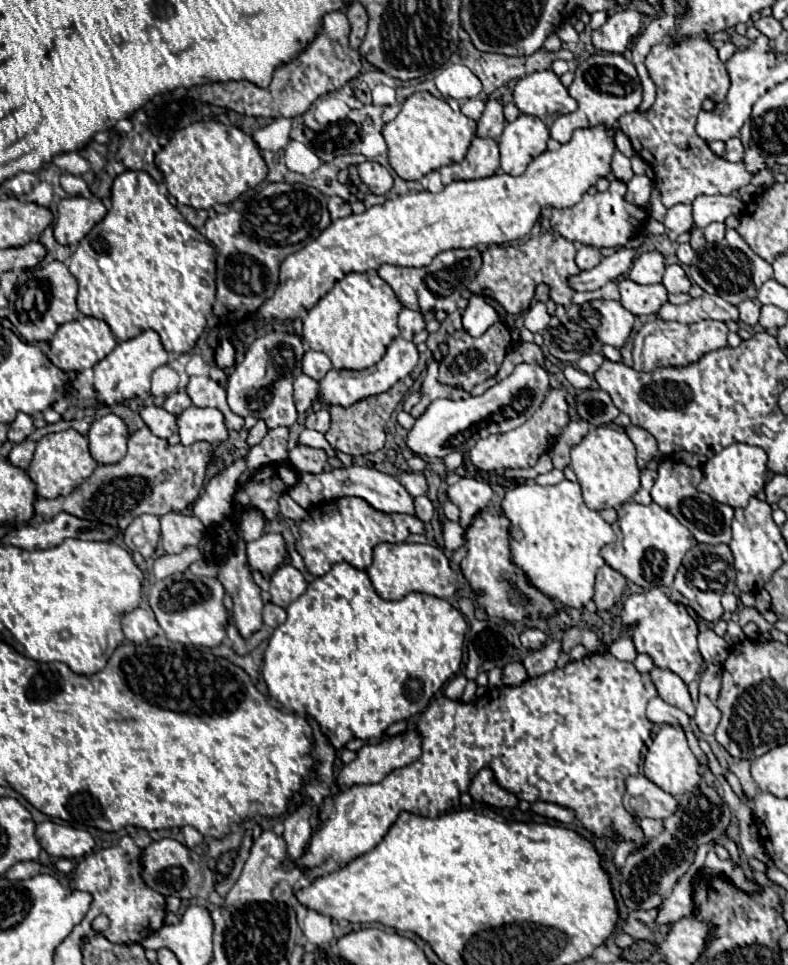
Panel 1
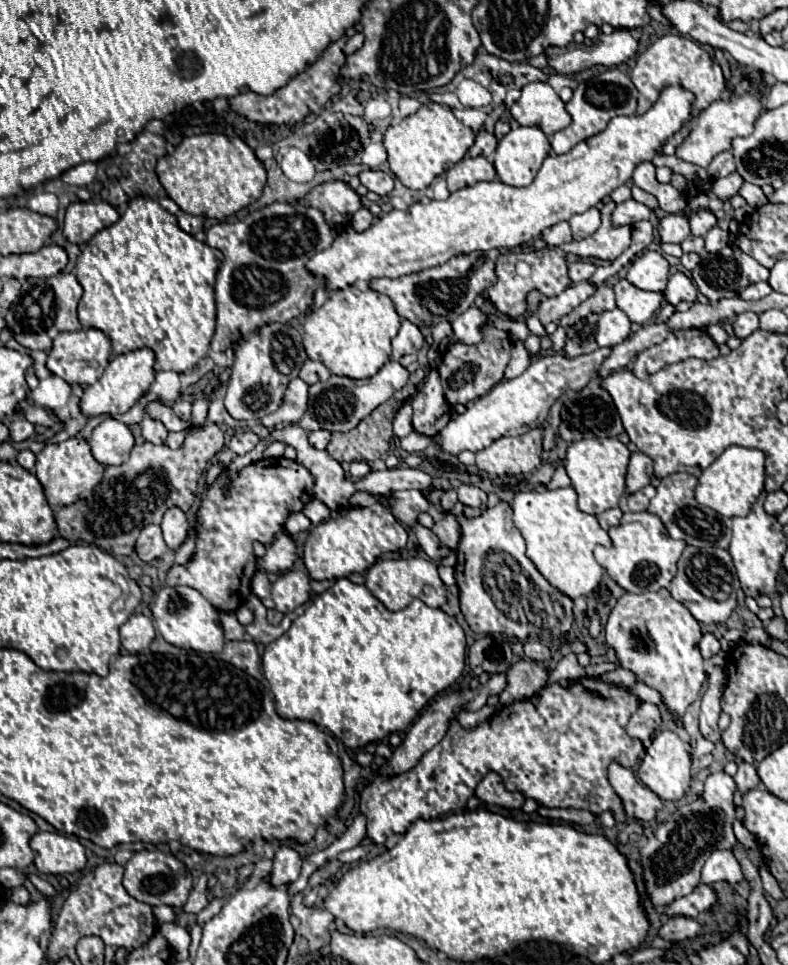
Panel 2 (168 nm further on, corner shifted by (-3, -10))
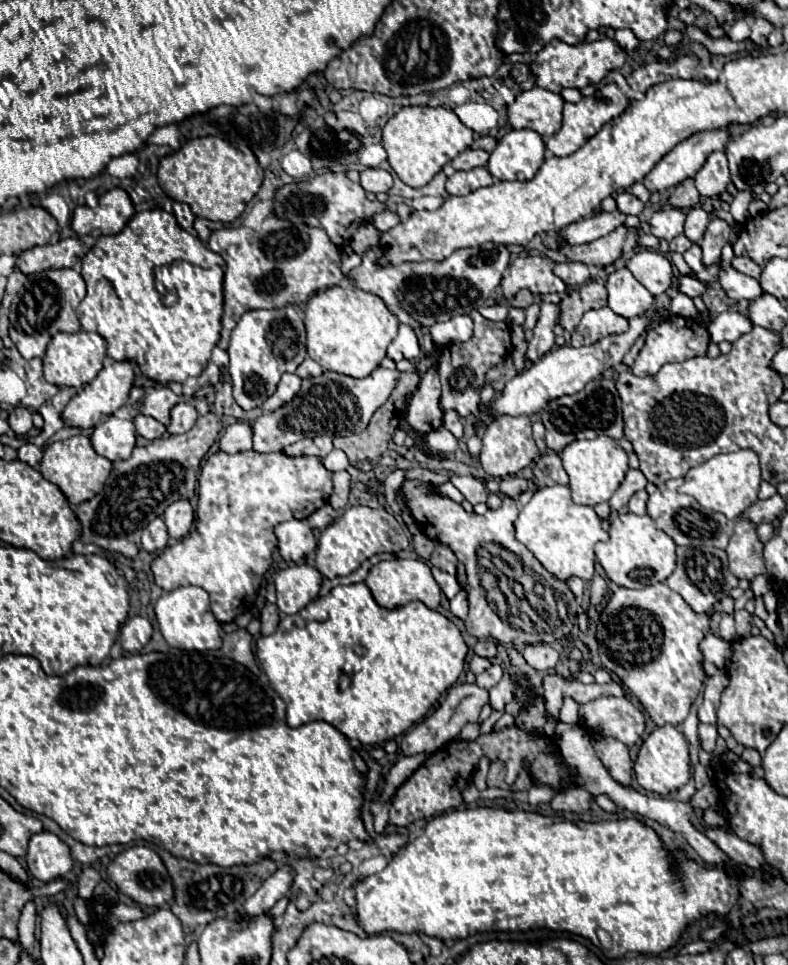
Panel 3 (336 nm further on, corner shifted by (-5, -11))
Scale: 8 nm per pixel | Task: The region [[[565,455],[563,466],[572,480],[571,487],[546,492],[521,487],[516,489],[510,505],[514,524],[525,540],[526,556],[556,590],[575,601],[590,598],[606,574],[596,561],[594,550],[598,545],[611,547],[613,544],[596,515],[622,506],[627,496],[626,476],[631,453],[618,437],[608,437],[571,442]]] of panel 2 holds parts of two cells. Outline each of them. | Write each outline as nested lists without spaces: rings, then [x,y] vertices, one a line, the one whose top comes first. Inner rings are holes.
[[[618,437],[571,442],[565,455],[563,466],[572,480],[571,487],[576,491],[578,508],[582,512],[596,516],[622,506],[627,496],[626,476],[631,453]]]
[[[521,487],[516,489],[515,495],[510,502],[514,524],[524,537],[526,556],[534,563],[534,567],[556,590],[573,601],[577,598],[590,598],[591,593],[597,589],[606,574],[603,566],[596,561],[594,550],[598,545],[613,546],[608,532],[601,528],[596,516],[586,514],[578,508],[577,494],[572,487],[546,490],[546,492],[531,491]]]

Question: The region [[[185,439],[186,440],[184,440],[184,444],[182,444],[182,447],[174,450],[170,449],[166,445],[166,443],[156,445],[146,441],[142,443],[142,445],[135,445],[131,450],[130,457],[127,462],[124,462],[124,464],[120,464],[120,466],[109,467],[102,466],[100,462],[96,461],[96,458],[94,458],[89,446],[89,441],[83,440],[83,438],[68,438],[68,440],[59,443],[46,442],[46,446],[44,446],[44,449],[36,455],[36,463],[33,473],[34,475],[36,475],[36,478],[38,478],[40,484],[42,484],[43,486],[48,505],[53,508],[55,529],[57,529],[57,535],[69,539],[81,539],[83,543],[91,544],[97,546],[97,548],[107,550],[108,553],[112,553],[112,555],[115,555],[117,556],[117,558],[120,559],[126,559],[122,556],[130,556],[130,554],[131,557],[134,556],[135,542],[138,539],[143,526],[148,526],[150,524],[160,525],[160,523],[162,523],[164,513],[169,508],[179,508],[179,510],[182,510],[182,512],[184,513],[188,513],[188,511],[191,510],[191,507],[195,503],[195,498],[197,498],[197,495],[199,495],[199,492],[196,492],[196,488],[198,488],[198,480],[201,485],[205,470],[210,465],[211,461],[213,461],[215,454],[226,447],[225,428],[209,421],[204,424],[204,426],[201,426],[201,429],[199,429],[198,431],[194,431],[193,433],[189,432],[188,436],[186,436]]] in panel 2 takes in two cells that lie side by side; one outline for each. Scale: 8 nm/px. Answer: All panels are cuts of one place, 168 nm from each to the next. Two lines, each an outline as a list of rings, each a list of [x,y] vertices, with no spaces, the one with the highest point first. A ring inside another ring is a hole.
[[[209,421],[198,431],[189,432],[185,439],[182,447],[174,450],[166,443],[156,445],[146,441],[142,445],[133,447],[129,459],[124,464],[105,467],[102,481],[96,485],[91,496],[78,500],[74,504],[53,508],[57,535],[69,539],[81,539],[83,543],[107,550],[120,559],[126,559],[122,556],[130,556],[130,554],[131,557],[134,556],[135,542],[143,526],[160,525],[164,513],[169,508],[179,508],[184,513],[191,510],[195,498],[199,495],[199,492],[196,492],[198,480],[201,485],[205,470],[213,461],[215,454],[226,447],[225,428]]]
[[[68,438],[64,442],[47,443],[36,455],[34,475],[42,484],[48,505],[51,508],[74,504],[91,496],[94,488],[102,481],[105,466],[94,458],[89,441],[83,438]]]

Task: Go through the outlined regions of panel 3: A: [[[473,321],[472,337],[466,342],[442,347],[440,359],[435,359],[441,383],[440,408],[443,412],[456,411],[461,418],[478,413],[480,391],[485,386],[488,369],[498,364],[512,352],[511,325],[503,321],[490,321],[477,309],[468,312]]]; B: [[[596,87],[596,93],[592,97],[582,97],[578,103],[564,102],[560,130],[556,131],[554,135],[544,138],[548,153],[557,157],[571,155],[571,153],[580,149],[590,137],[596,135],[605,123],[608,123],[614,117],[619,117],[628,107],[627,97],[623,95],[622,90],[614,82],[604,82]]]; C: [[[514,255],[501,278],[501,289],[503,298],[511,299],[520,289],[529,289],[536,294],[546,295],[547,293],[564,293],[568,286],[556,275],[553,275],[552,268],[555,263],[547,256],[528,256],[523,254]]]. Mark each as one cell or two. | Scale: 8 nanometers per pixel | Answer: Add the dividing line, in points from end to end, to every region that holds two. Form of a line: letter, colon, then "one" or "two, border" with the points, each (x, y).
A: one
B: one
C: one

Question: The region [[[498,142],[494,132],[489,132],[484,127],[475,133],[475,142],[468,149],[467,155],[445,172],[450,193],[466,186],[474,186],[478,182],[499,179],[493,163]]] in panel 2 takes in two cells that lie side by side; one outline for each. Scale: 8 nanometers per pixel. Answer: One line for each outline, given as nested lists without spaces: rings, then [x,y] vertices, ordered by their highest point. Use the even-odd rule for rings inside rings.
[[[483,127],[478,133],[475,133],[475,142],[468,149],[467,155],[472,157],[485,156],[487,160],[493,161],[498,142],[494,132],[489,132]]]
[[[464,155],[458,164],[445,172],[445,176],[450,193],[478,182],[499,179],[493,161],[487,160],[485,156],[469,155]]]

